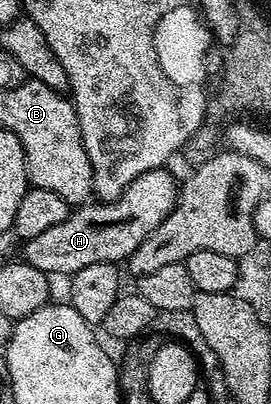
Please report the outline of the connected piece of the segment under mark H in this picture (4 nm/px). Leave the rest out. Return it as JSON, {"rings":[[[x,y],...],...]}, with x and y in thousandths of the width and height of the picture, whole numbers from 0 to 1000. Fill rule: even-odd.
{"rings":[[[616,418],[546,421],[494,446],[435,490],[332,495],[255,527],[232,554],[173,564],[140,589],[89,601],[89,646],[162,678],[262,683],[321,653],[458,651],[550,577],[583,564],[657,500],[661,450]]]}

